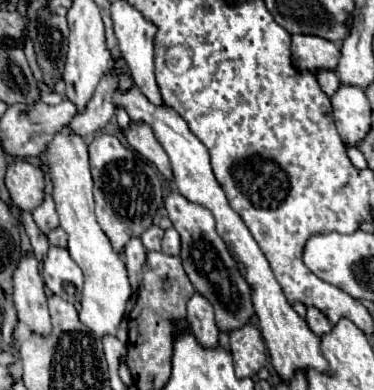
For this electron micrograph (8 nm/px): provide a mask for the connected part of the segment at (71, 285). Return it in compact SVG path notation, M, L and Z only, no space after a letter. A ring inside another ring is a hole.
M49 248L43 262L43 280L55 296L65 298L71 304L77 304L81 300L83 274L79 266L71 260L66 248Z

